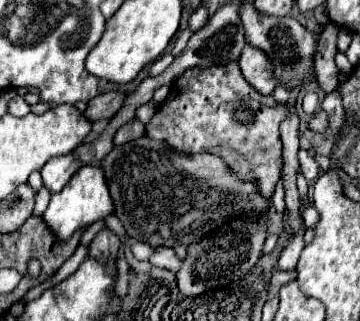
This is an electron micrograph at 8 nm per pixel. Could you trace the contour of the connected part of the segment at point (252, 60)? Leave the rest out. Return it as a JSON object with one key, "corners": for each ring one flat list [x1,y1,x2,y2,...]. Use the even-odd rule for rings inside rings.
{"corners":[[244,46,238,60,242,74,248,84,252,84,260,94,268,96,276,88,276,80,272,78,272,64,264,52,254,46]]}

